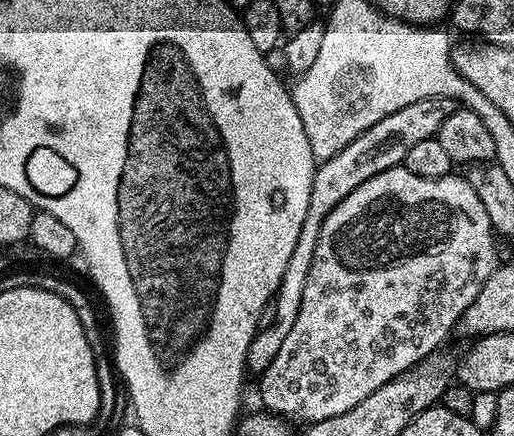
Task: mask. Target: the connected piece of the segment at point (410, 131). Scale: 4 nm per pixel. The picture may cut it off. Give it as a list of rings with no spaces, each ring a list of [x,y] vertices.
[[[447,97],[419,99],[419,103],[411,103],[403,107],[403,111],[395,111],[395,115],[387,115],[387,119],[379,119],[375,127],[367,127],[363,135],[359,135],[339,155],[320,162],[311,183],[311,203],[307,203],[307,219],[303,219],[303,227],[299,231],[299,239],[291,250],[291,259],[287,262],[287,271],[283,271],[283,279],[277,288],[275,298],[278,305],[278,317],[271,327],[258,329],[253,336],[251,347],[247,351],[245,364],[248,372],[260,375],[271,367],[275,355],[279,355],[279,347],[287,340],[291,327],[295,327],[295,318],[299,315],[299,303],[303,303],[303,285],[307,283],[307,271],[311,267],[311,259],[315,259],[315,243],[319,243],[319,231],[323,227],[323,219],[359,187],[359,183],[367,183],[371,175],[379,175],[379,171],[396,169],[404,162],[407,151],[415,147],[423,139],[437,136],[439,127],[447,115],[459,108],[458,102]]]

